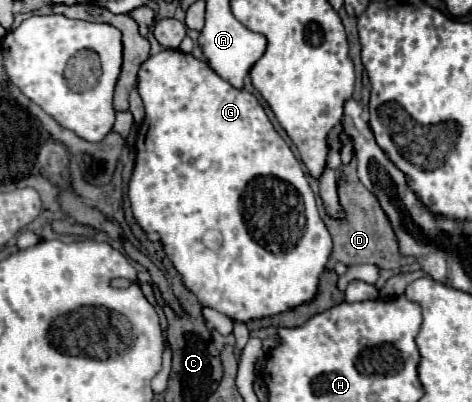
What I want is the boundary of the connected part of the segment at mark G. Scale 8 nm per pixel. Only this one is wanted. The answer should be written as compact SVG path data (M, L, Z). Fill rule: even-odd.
M161 50L159 54L149 56L139 70L137 90L145 104L145 120L139 126L139 134L137 134L137 142L135 142L137 160L135 160L133 176L129 180L131 212L141 230L157 232L161 236L163 250L165 250L167 258L173 262L175 270L181 274L183 286L197 296L201 306L209 306L209 308L229 316L233 322L249 322L249 320L275 316L275 314L281 314L303 302L309 302L317 292L319 276L325 270L325 264L329 260L331 236L329 236L323 220L319 218L315 196L305 178L301 162L293 156L291 148L277 134L277 130L269 122L259 100L245 90L233 88L229 82L225 82L221 76L217 76L203 60L197 60L191 54L183 54L181 50ZM205 230L217 230L219 232L217 240L211 240L209 234L205 234Z

